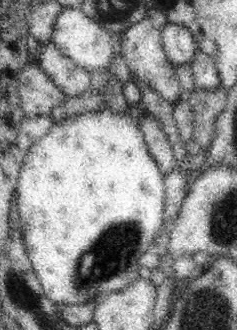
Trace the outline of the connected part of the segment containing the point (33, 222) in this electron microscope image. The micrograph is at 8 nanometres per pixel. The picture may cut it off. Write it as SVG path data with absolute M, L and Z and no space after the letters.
M95 112L95 114L79 114L71 120L55 122L51 132L47 136L40 138L26 152L23 165L20 167L20 175L16 188L17 214L21 223L21 233L23 233L23 246L27 253L27 260L30 268L34 270L36 277L40 281L45 296L59 305L83 304L99 295L105 298L107 293L125 288L139 277L139 258L141 254L149 250L149 246L154 244L159 230L161 230L162 216L164 213L164 178L160 175L156 162L147 147L143 135L140 131L139 121L131 119L126 114L115 114L114 112Z

